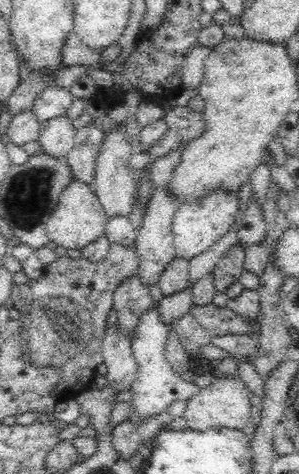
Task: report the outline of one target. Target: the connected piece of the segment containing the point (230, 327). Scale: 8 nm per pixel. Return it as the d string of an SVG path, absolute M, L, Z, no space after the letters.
M191 305L181 319L172 322L185 351L191 352L191 359L201 359L198 350L209 345L210 339L220 335L257 335L258 325L241 319L233 310L207 305Z

